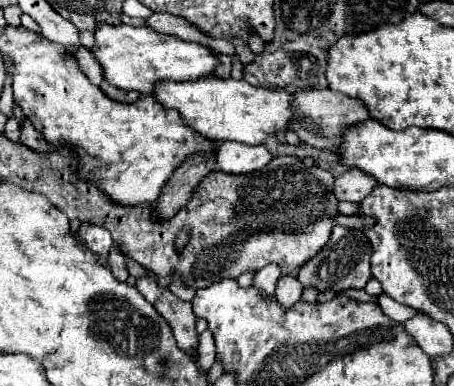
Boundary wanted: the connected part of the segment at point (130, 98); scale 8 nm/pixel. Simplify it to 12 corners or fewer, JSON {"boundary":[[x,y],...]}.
{"boundary":[[102,81],[100,89],[114,101],[134,103],[140,93],[116,89]]}

